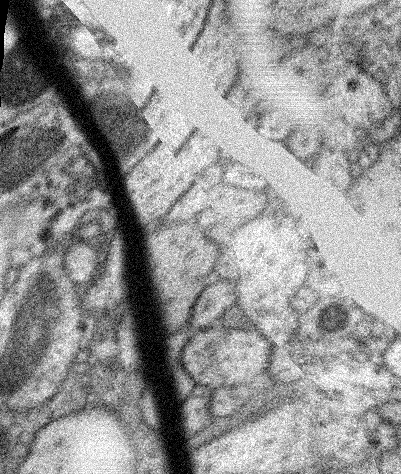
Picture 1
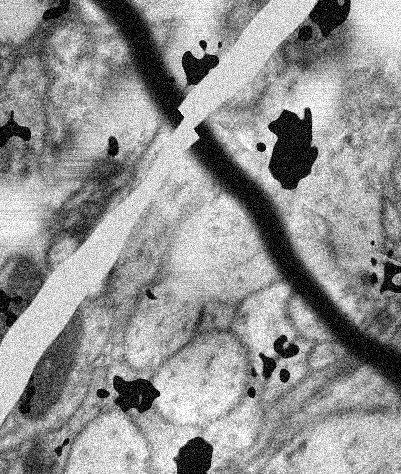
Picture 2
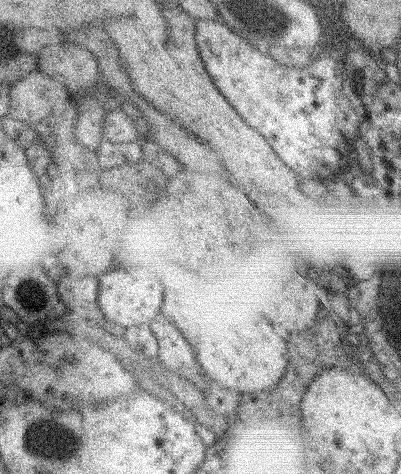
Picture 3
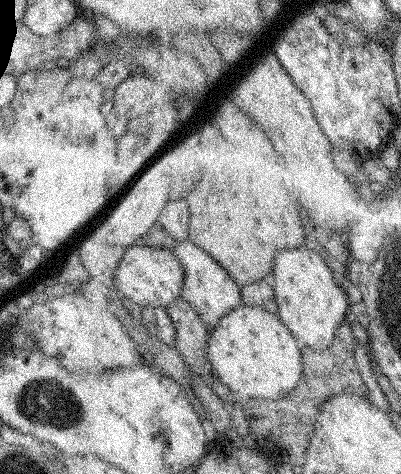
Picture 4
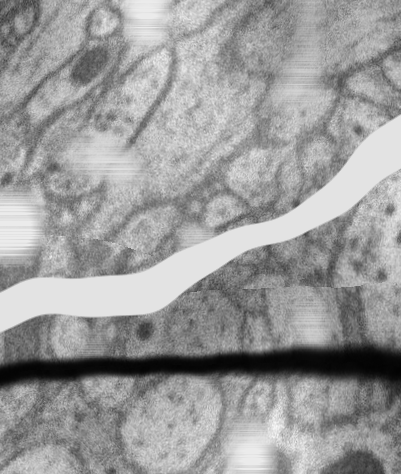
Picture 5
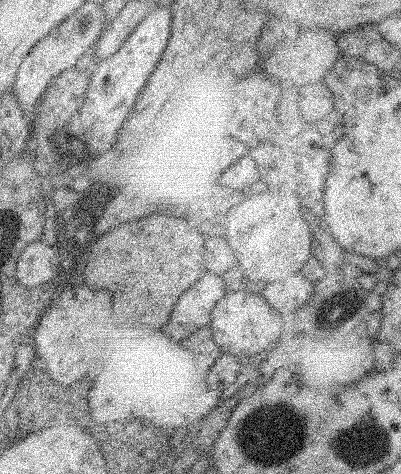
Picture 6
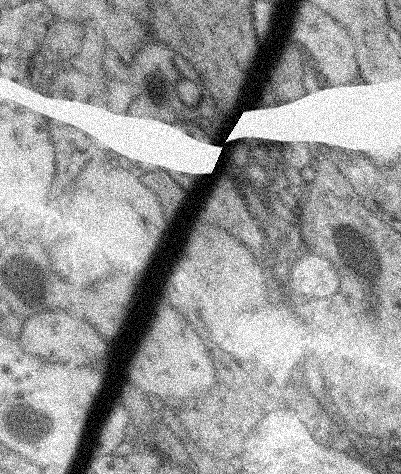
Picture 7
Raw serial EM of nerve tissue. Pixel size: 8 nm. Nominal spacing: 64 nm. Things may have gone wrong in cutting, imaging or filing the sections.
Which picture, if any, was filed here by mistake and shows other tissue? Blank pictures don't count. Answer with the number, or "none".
none

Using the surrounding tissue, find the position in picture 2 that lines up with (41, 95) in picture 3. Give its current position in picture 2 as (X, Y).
(289, 90)

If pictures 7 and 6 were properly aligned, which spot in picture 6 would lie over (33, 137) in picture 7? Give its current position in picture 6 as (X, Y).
(347, 177)

